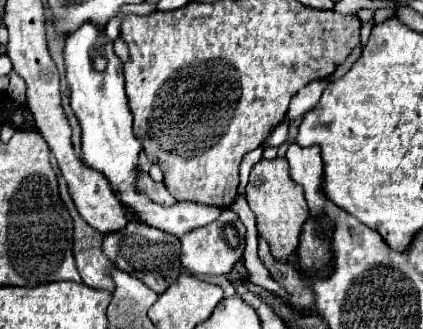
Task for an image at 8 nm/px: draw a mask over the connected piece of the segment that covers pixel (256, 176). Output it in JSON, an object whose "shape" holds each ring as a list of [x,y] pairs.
{"shape":[[[263,158],[261,162],[257,162],[251,170],[249,184],[245,188],[245,196],[247,196],[249,208],[253,210],[253,214],[257,218],[257,232],[269,244],[275,260],[289,262],[289,258],[297,252],[299,236],[301,236],[303,224],[307,220],[309,208],[307,208],[301,186],[297,186],[289,178],[287,160],[285,158],[275,158],[275,160]]]}

